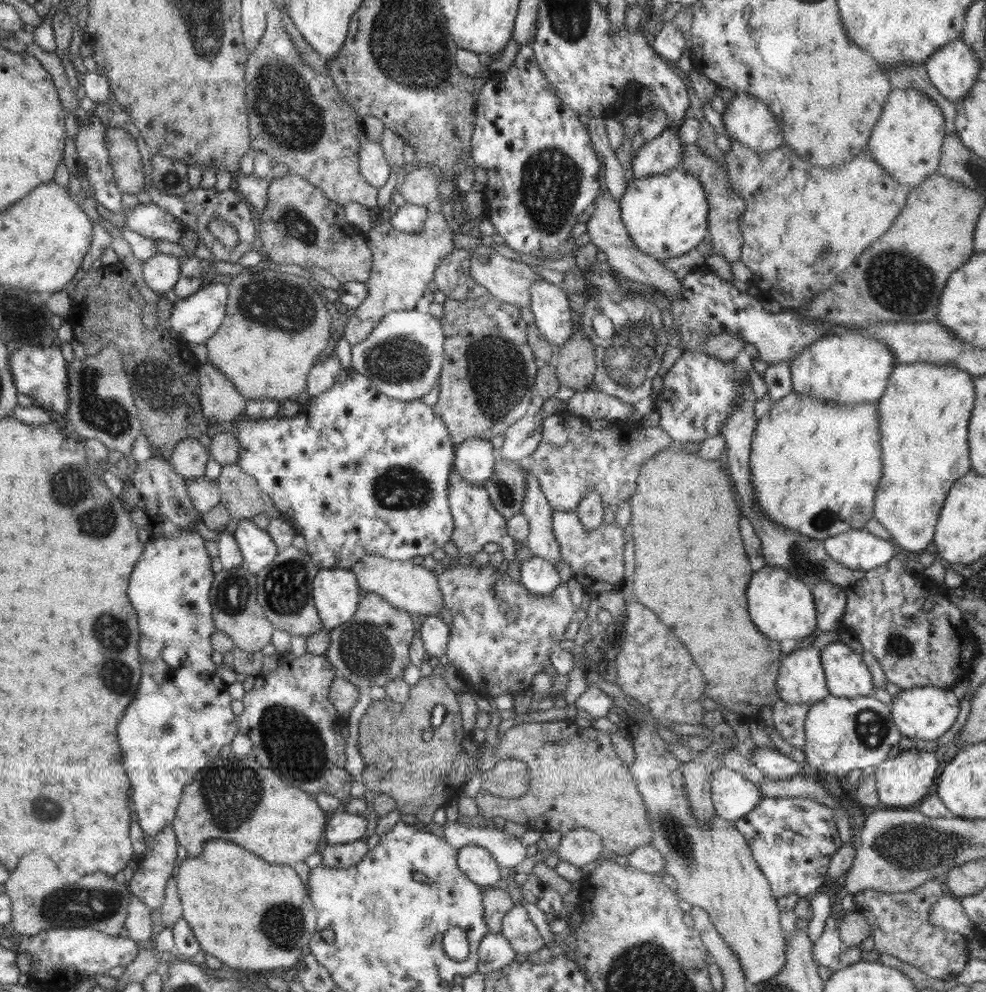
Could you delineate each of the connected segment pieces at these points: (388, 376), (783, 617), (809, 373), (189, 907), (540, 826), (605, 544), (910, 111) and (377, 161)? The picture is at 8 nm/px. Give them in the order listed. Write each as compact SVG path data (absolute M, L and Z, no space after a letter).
M418 309L390 312L369 336L351 346L352 367L368 376L391 399L420 401L439 380L444 360L444 333L438 318Z
M765 565L752 576L746 590L748 612L759 631L770 640L808 638L817 628L816 609L811 588L788 570Z
M844 329L804 347L789 365L793 392L813 396L828 404L854 406L877 402L896 364L893 352L881 340L866 336L863 329Z
M208 840L202 850L204 852L196 858L187 856L175 877L183 908L182 918L194 930L202 953L216 956L223 967L252 973L276 968L291 970L300 965L311 937L316 933L318 913L296 870L291 865L264 862L230 841Z
M564 721L518 724L506 730L504 736L500 738L498 748L493 748L491 745L486 747L486 752L481 756L484 771L488 771L489 758L492 760L516 758L525 762L531 773L530 788L522 797L512 799L493 796L481 790L476 798L473 798L478 806L478 815L488 820L502 816L506 821L511 820L542 833L558 830L564 834L575 828L588 828L601 836L607 852L620 856L627 856L635 848L651 844L652 830L650 830L646 806L629 771L629 765L616 755L608 732L595 730L591 725L570 725L565 724Z
M554 511L553 533L560 547L561 560L570 565L573 578L590 595L600 592L599 586L621 586L623 583L625 560L623 558L626 539L624 529L615 522L602 523L594 530L585 530L578 515L573 512Z
M915 88L891 89L865 147L894 181L914 188L937 174L944 137L941 108L929 96Z
M364 129L359 135L359 172L372 187L382 188L391 173L391 168L380 143L366 136Z

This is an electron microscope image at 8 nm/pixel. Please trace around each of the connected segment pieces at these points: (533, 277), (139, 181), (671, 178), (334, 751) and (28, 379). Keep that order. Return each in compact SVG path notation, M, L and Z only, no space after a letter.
M488 242L478 246L476 252L472 251L470 253L470 276L472 276L480 286L487 288L488 293L500 300L516 305L518 308L530 304L530 285L534 281L539 282L540 279L544 279L534 270L530 269L528 264L500 256L489 247Z
M106 126L105 143L118 189L129 195L145 191L142 157L134 137L123 128Z
M680 167L628 181L619 208L634 247L658 260L682 256L696 249L708 233L710 205L706 201L704 186L692 173L684 173Z
M289 653L280 654L278 666L274 672L258 676L256 684L250 692L245 692L244 710L238 714L240 733L252 741L255 759L264 767L273 770L290 786L300 788L310 794L332 794L334 798L345 799L351 795L351 782L344 769L346 757L345 741L340 735L346 720L338 715L338 711L330 703L329 695L332 682L336 678L336 669L325 656L309 653L296 657Z
M22 346L14 354L9 354L9 367L16 385L17 392L33 398L35 405L44 410L56 410L60 414L67 414L69 392L67 361L62 357L60 347Z

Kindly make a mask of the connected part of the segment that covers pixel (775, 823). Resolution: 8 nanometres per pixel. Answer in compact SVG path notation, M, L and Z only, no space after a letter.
M763 797L754 810L736 820L734 825L746 839L752 858L768 879L776 898L790 894L804 898L816 893L825 884L832 855L844 844L830 808L808 797Z

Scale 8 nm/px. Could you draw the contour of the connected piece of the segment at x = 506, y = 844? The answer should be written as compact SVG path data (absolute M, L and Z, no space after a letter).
M458 818L443 825L443 837L455 848L476 845L488 850L500 867L515 868L526 858L528 847L524 847L520 838L498 829L487 827L478 820Z

